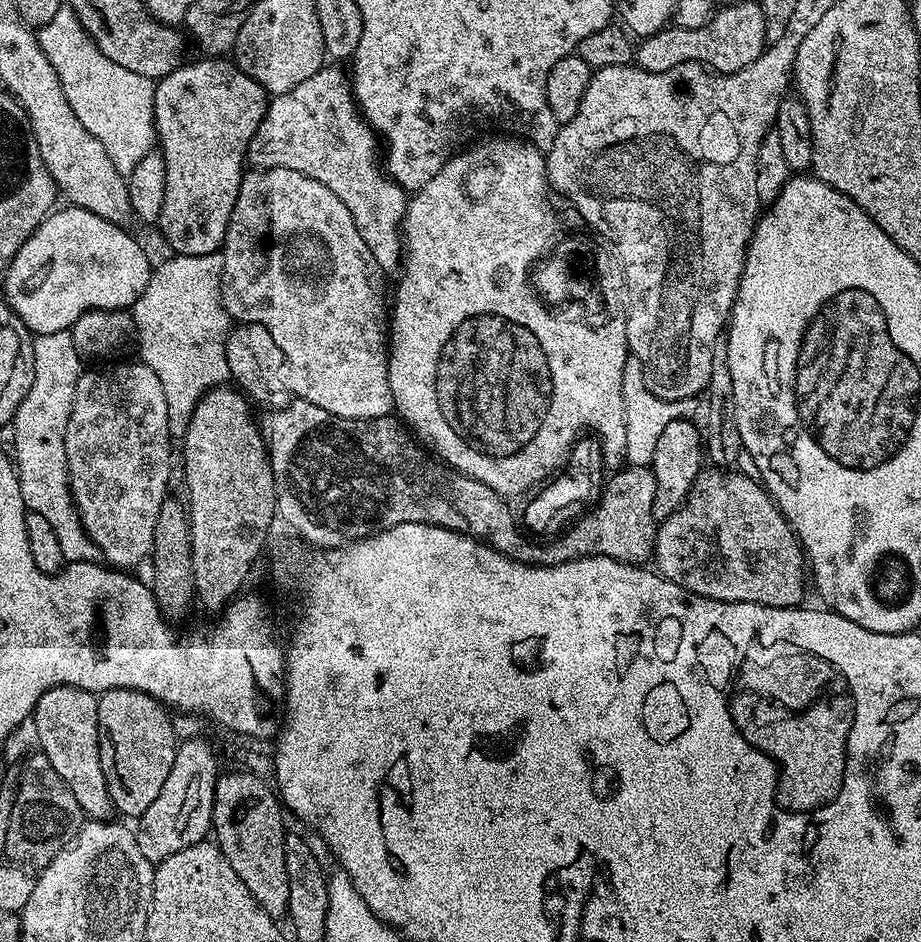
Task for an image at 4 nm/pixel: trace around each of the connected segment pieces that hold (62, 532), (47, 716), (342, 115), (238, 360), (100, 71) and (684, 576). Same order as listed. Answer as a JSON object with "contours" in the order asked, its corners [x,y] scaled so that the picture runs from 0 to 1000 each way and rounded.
{"contours":[[[[77,351],[46,355],[33,365],[35,380],[36,406],[28,423],[20,431],[13,442],[11,460],[13,459],[12,483],[20,507],[20,520],[24,520],[24,533],[27,540],[37,546],[46,546],[50,554],[59,562],[63,570],[63,580],[67,580],[67,588],[74,599],[93,599],[110,593],[106,580],[93,567],[87,553],[87,547],[78,534],[78,517],[74,511],[74,492],[72,490],[72,452],[76,448],[76,435],[80,431],[80,414],[89,394],[89,379],[81,370]]],[[[59,728],[41,741],[39,752],[33,761],[34,768],[39,768],[39,781],[43,785],[42,797],[50,805],[54,805],[54,813],[63,817],[63,826],[76,834],[76,843],[85,847],[85,856],[92,867],[101,870],[116,870],[123,865],[124,859],[119,839],[115,834],[115,822],[111,822],[111,805],[109,804],[109,789],[106,788],[106,742],[101,736],[81,730],[80,728]]],[[[353,70],[345,74],[345,79],[332,83],[332,87],[326,88],[325,91],[319,91],[319,96],[311,96],[311,100],[302,100],[292,105],[289,121],[284,125],[284,130],[280,134],[276,146],[271,146],[268,173],[275,179],[309,178],[311,180],[324,180],[324,185],[332,185],[337,189],[341,189],[341,193],[350,193],[350,197],[354,197],[354,202],[363,202],[363,206],[367,206],[371,219],[376,219],[376,223],[380,223],[380,227],[384,231],[384,240],[389,240],[389,248],[393,248],[393,257],[397,257],[397,261],[402,261],[402,270],[406,270],[406,278],[410,278],[413,288],[418,291],[425,291],[426,288],[429,290],[436,280],[436,239],[439,229],[443,226],[445,208],[429,191],[422,189],[415,182],[414,171],[413,174],[408,171],[408,153],[410,157],[410,145],[404,139],[404,135],[400,132],[398,127],[395,126],[395,120],[392,119],[391,113],[387,109],[387,104],[382,100],[382,87],[379,77],[375,73],[372,76],[369,72]]],[[[267,344],[256,346],[249,351],[243,366],[245,367],[245,384],[249,400],[255,411],[264,416],[270,426],[279,425],[288,429],[288,434],[308,433],[315,424],[315,412],[311,407],[311,387],[306,372],[302,372],[302,363],[293,359],[293,355],[284,346]]],[[[66,6],[54,23],[42,27],[41,41],[63,79],[63,87],[67,87],[67,96],[72,96],[76,117],[85,121],[85,130],[115,155],[115,163],[119,163],[119,172],[129,183],[143,183],[156,165],[166,160],[169,149],[166,86],[128,70],[128,66],[119,66],[96,39],[81,11],[73,6]]],[[[761,499],[756,505],[742,531],[726,548],[716,553],[712,562],[712,580],[710,583],[710,603],[717,610],[727,618],[740,622],[759,633],[775,635],[784,639],[819,639],[837,645],[868,645],[874,640],[873,616],[875,620],[875,591],[872,582],[869,580],[869,572],[864,564],[856,557],[856,551],[847,545],[847,539],[838,532],[835,524],[773,524],[773,507],[764,507],[764,500]]]]}

